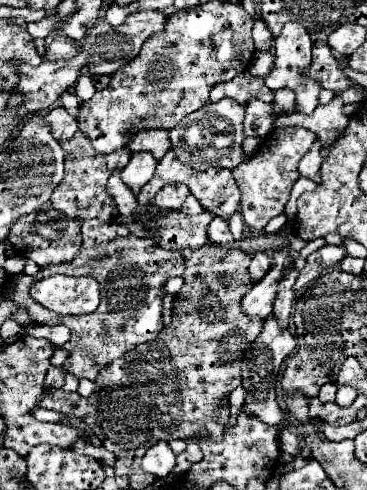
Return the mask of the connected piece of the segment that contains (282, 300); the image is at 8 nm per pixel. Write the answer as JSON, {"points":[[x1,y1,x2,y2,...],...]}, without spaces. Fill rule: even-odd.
{"points":[[283,273,281,279,275,283,277,285,277,295,275,295,275,301,273,301,273,315,277,317,281,327,289,325,289,315,291,315,293,297,295,297,295,291,293,291,293,281,295,279,297,279,297,275]]}

